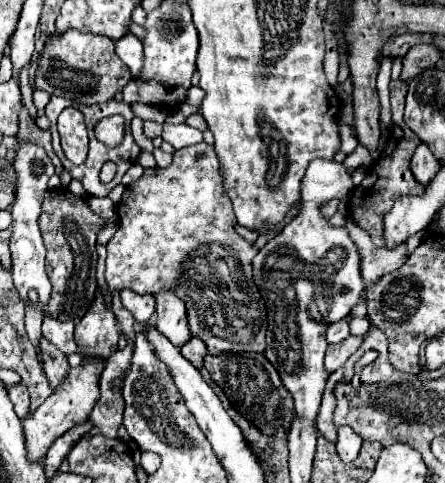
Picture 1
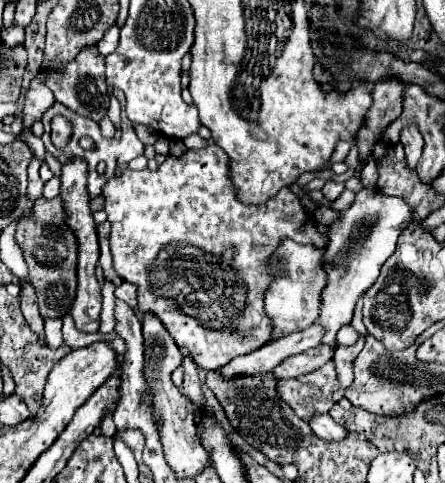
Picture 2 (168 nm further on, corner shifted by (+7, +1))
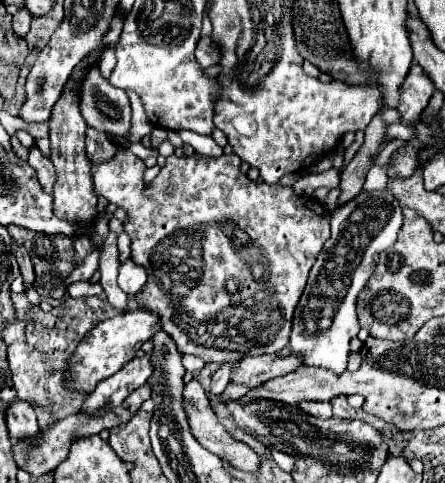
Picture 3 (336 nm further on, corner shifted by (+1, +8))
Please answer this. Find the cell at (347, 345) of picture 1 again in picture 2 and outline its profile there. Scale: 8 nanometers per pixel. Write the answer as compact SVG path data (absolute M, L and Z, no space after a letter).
M320 345L320 347L308 349L308 351L300 353L300 355L292 355L288 359L284 359L272 371L272 375L276 379L292 379L292 377L306 375L306 373L316 371L318 367L326 365L334 357L334 351L336 351L336 347L332 347L332 345Z

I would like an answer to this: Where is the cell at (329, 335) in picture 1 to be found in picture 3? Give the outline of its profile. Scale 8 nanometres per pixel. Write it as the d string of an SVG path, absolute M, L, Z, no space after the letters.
M228 362L228 364L224 364L220 370L214 372L214 376L212 376L212 388L210 388L210 392L212 392L214 396L218 396L218 394L224 392L226 384L230 382L230 368L232 368L232 366L234 366L234 364Z

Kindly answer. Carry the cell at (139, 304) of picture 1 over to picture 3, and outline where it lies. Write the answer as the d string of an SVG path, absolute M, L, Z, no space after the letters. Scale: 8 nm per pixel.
M126 260L124 264L120 264L120 268L118 268L118 286L128 296L134 296L136 292L140 292L144 284L146 284L146 270L142 266L138 266L132 260Z

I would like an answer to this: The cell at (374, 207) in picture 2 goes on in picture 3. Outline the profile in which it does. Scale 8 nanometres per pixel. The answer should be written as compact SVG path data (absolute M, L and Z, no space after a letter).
M362 190L354 200L338 206L332 212L332 236L326 242L326 248L322 248L314 268L310 270L308 284L304 288L304 294L300 296L300 302L296 306L294 320L292 320L290 352L294 356L300 356L304 366L324 368L324 370L334 372L336 376L340 376L346 370L348 354L350 354L350 340L360 330L358 318L356 318L358 292L362 292L370 272L374 272L378 254L386 248L390 248L390 244L394 244L400 226L402 226L402 210L400 210L398 202L386 192L364 192Z

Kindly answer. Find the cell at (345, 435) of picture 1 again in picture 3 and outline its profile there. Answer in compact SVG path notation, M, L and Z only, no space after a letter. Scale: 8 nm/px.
M300 402L298 408L302 408L306 414L314 418L332 418L332 406L328 402Z

